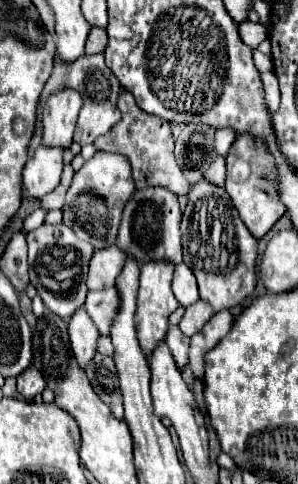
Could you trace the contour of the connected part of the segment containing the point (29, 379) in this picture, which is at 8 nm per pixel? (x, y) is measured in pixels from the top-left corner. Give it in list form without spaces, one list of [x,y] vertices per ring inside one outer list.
[[[28,366],[16,380],[18,380],[18,394],[22,394],[28,400],[32,400],[36,394],[42,394],[42,390],[46,388],[44,376],[34,366]]]

